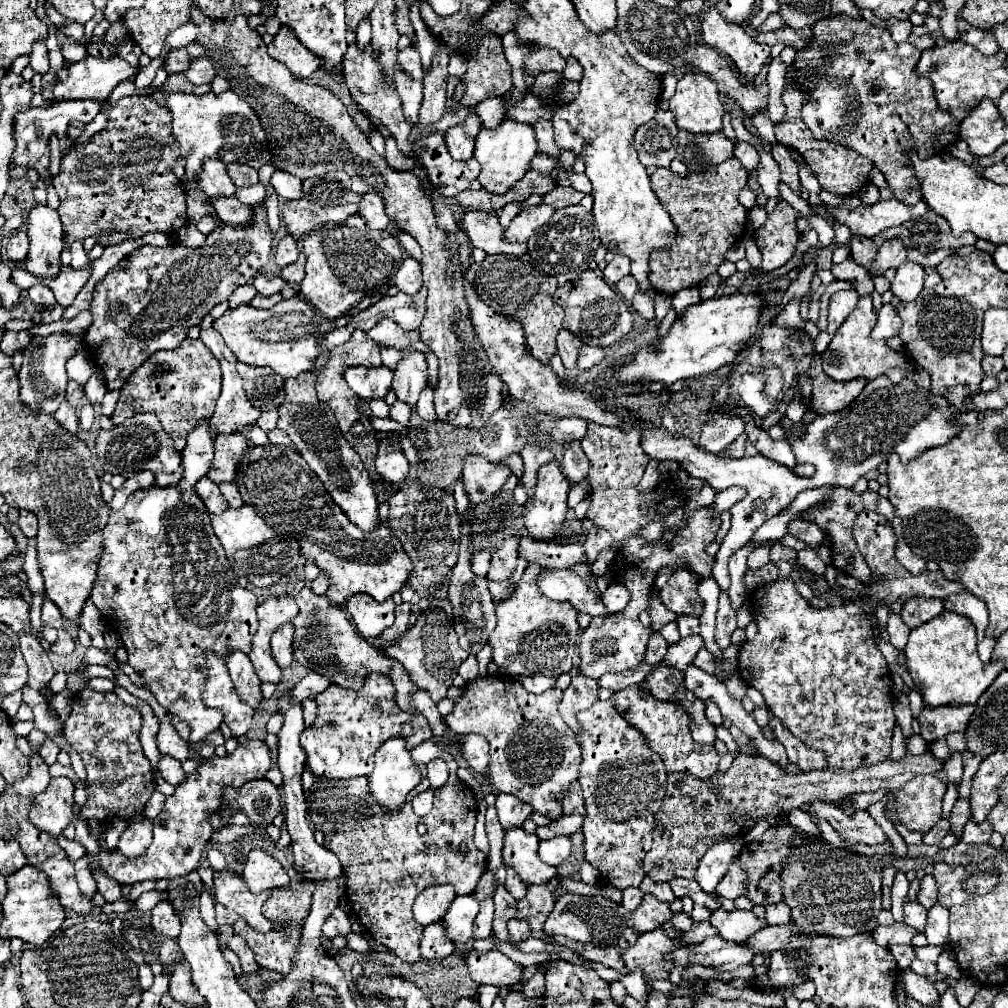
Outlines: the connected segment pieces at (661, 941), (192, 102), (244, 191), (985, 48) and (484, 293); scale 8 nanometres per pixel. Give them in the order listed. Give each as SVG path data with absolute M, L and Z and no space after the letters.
M658 926L650 932L642 932L636 944L622 952L622 960L628 966L628 972L642 968L644 978L648 980L668 980L674 962L666 960L664 956L674 948L680 948L684 944L682 940L682 932L672 938L662 926Z
M148 88L150 96L156 98L162 106L170 108L174 120L172 120L172 136L176 140L176 148L180 150L180 160L186 166L186 176L190 180L198 180L202 172L204 158L218 158L224 164L230 162L242 162L250 164L252 168L258 168L266 162L270 162L270 150L266 144L266 136L262 132L262 126L258 118L254 116L252 108L240 100L234 92L222 92L222 94L166 94L162 88Z
M258 182L258 184L254 184L254 186L250 186L250 188L238 188L238 192L236 192L236 198L240 198L240 200L244 200L246 204L262 204L262 202L266 202L266 196L268 194L274 194L276 190L274 190L274 186L268 182L268 184L262 184L262 182Z
M986 30L984 38L978 44L974 44L974 48L982 50L984 54L994 54L994 52L1000 50L1000 46L998 46L998 42L996 42L996 38L994 38L994 34L990 30Z
M494 254L486 256L476 272L476 288L486 304L490 304L496 312L514 316L522 322L526 332L528 348L534 358L548 364L548 360L556 354L556 336L562 328L562 308L552 302L552 294L556 290L556 278L546 276L540 266L536 266L530 256L506 256Z

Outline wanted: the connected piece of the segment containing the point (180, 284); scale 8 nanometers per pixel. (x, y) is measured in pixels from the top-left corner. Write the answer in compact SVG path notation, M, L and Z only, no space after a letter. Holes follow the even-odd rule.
M264 206L258 208L258 224L254 228L234 228L230 224L218 224L212 234L206 236L206 242L198 248L184 248L180 244L170 244L166 248L156 248L144 244L130 252L124 260L118 262L100 282L94 286L94 302L90 306L92 324L84 332L84 346L92 356L94 364L104 372L106 388L118 390L126 382L126 376L142 362L146 362L152 354L160 350L174 350L182 344L188 330L198 326L202 318L212 310L212 306L228 300L228 296L242 284L250 282L250 278L262 270L262 266L270 260L272 254L272 236L266 224ZM112 308L120 308L110 314Z

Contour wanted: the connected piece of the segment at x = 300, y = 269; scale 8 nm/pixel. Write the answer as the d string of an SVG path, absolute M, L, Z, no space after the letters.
M300 254L294 264L288 264L286 268L280 268L280 278L284 278L292 286L298 286L304 278L304 264L306 264L304 254Z

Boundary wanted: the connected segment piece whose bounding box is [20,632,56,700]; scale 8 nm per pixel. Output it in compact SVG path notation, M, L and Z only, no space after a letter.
M22 632L20 634L20 650L22 650L22 656L24 656L24 660L28 664L28 672L30 672L28 686L42 692L44 698L48 700L48 696L52 696L52 692L44 692L44 688L52 680L56 670L52 668L50 658L46 656L44 648L40 646L40 640L30 632Z

